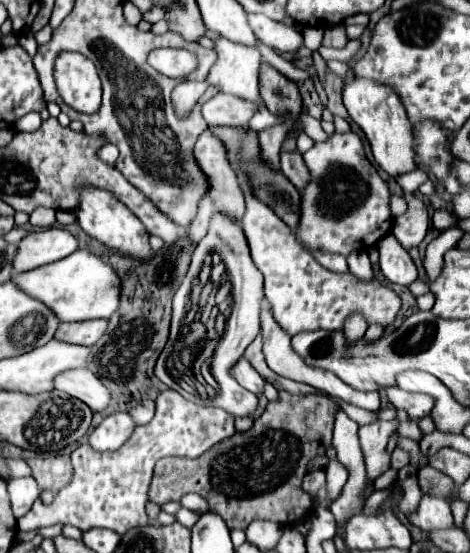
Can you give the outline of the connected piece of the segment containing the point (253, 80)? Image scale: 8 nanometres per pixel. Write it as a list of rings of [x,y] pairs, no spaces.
[[[228,39],[216,41],[218,61],[210,69],[208,83],[218,85],[224,93],[232,93],[262,105],[258,93],[258,69],[262,55],[254,47],[232,43]]]

